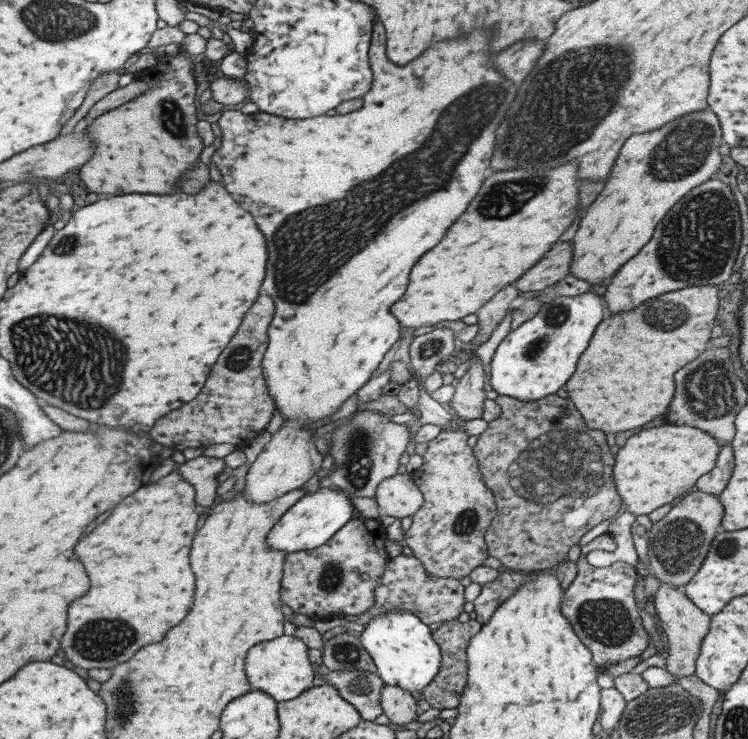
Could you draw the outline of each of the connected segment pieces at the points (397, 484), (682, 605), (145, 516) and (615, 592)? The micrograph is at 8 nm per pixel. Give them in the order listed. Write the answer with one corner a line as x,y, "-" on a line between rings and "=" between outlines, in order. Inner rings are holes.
396,473
376,487
376,502
382,512
394,518
412,516
423,504
424,497
408,473
=
660,582
660,588
654,597
657,615
661,626
668,637
669,654
666,658
666,669
670,674
684,678
695,674
696,662
700,657
703,638
708,634
711,616
700,610
684,593
683,588
672,587
=
174,470
148,485
140,487
134,494
124,498
112,514
96,526
94,532
84,536
76,550
78,558
86,566
92,588
82,600
76,600
68,608
68,630
62,638
62,650
75,666
90,668
114,668
120,662
126,662
134,652
146,644
154,644
166,636
170,628
180,624
192,602
194,602
194,574
190,568
190,546
200,520
196,511
195,488
184,480
178,470
-
100,610
112,610
106,618
100,616
=
609,534
598,536
581,548
577,575
563,594
562,614
570,621
582,644
590,649
596,666
608,667
642,655
648,648
649,636
634,599
637,569
626,563
613,563
609,567
597,568
587,562
587,554
594,550
616,551
617,545

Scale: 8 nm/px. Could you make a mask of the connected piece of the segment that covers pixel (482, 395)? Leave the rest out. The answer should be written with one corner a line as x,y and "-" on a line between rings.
474,355
475,358
478,358
477,361
474,361
470,364
467,372
459,378
458,384
455,386
455,393
450,402
451,408
454,408
455,412
459,417
462,417
464,420
474,420
481,418
484,403
486,400
486,391
484,386
486,386
486,373
484,373
484,366
482,361
477,355

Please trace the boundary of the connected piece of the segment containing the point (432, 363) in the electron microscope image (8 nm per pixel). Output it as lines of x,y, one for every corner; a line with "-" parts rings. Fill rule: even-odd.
436,328
415,336
410,347
411,364
419,376
426,378
435,372
434,367
448,360
456,348
452,329

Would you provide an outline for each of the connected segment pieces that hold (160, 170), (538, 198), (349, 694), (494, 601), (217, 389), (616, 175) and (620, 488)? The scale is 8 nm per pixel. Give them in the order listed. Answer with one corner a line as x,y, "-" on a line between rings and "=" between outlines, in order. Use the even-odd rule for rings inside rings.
183,52
158,58
158,63
139,73
140,81
151,84
142,94
126,101
116,110
110,110
96,118
86,127
85,134
90,136
96,148
94,156
80,167
80,179
96,194
162,194
174,192
176,182
184,170
188,170
200,156
204,148
203,140
197,133
196,117
196,81
192,74
194,62
186,58
=
570,160
556,168
528,168
528,170
504,170
486,178
478,196
472,200
470,208
450,226
444,240
426,252
422,260
412,268
410,284
402,300
394,304
392,312
396,320
406,328
432,326
446,320
460,320
474,314
482,304
486,304
496,292
506,284
518,280
526,270
530,270
566,228
574,222
578,212
578,160
-
524,206
524,216
518,216
518,208
=
330,670
325,679
357,708
362,720
373,721
383,713
380,697
385,682
374,672
=
504,572
500,573
492,582
482,585
482,592
473,601
477,621
484,624
498,608
498,605
502,604
502,601
508,600
514,592
518,592
520,586
524,586
523,582
528,579
527,572
=
260,296
244,316
238,334
230,340
214,364
202,392
190,402
180,405
180,408
158,418
149,428
148,435
153,442
180,451
185,448
205,448
209,444
233,444
244,448
266,429
275,410
275,400
269,393
262,366
262,356
269,343
266,330
272,316
272,298
=
709,107
700,112
679,116
672,122
667,122
660,130
630,136
620,150
620,156
610,172
604,190
588,206
586,216
580,222
580,230
574,236
572,274
593,285
607,283
626,260
630,260
640,252
640,248
652,238
656,230
656,222
662,220
664,214
682,196
716,176
722,164
720,151
718,151
721,143
723,143
721,124
717,115
=
660,426
642,430
628,438
626,446
616,456
613,470
614,484
618,494
622,496
628,512
649,515
657,508
680,498
686,490
690,490
696,480
708,474
720,452
717,440
706,432
692,426

